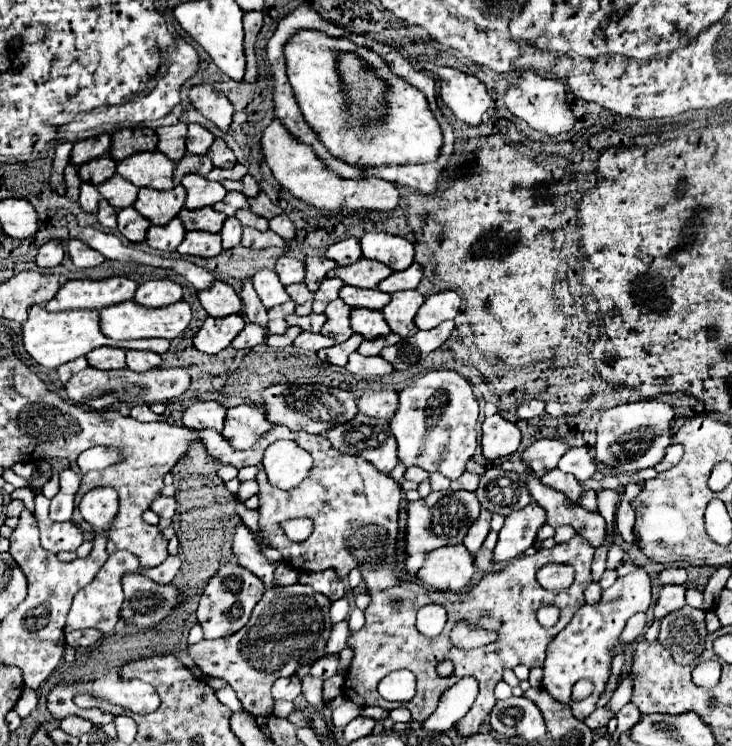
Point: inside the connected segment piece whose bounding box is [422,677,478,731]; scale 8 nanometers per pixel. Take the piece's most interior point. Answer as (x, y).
(456, 702)

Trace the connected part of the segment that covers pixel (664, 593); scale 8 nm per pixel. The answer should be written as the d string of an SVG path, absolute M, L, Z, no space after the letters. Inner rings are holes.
M664 585L664 589L660 591L660 597L656 601L656 607L654 607L656 619L662 619L672 611L682 609L686 605L684 593L686 593L684 585Z

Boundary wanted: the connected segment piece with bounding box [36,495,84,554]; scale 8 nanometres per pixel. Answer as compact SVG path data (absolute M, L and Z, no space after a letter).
M36 495L36 521L40 527L40 541L46 551L57 554L60 551L76 551L83 543L83 534L74 521L52 521L48 517L50 499Z

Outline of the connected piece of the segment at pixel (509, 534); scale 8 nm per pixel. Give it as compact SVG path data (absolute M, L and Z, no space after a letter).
M530 503L528 507L508 515L494 547L494 561L510 561L522 555L524 549L536 541L536 533L544 523L546 513L538 503Z

